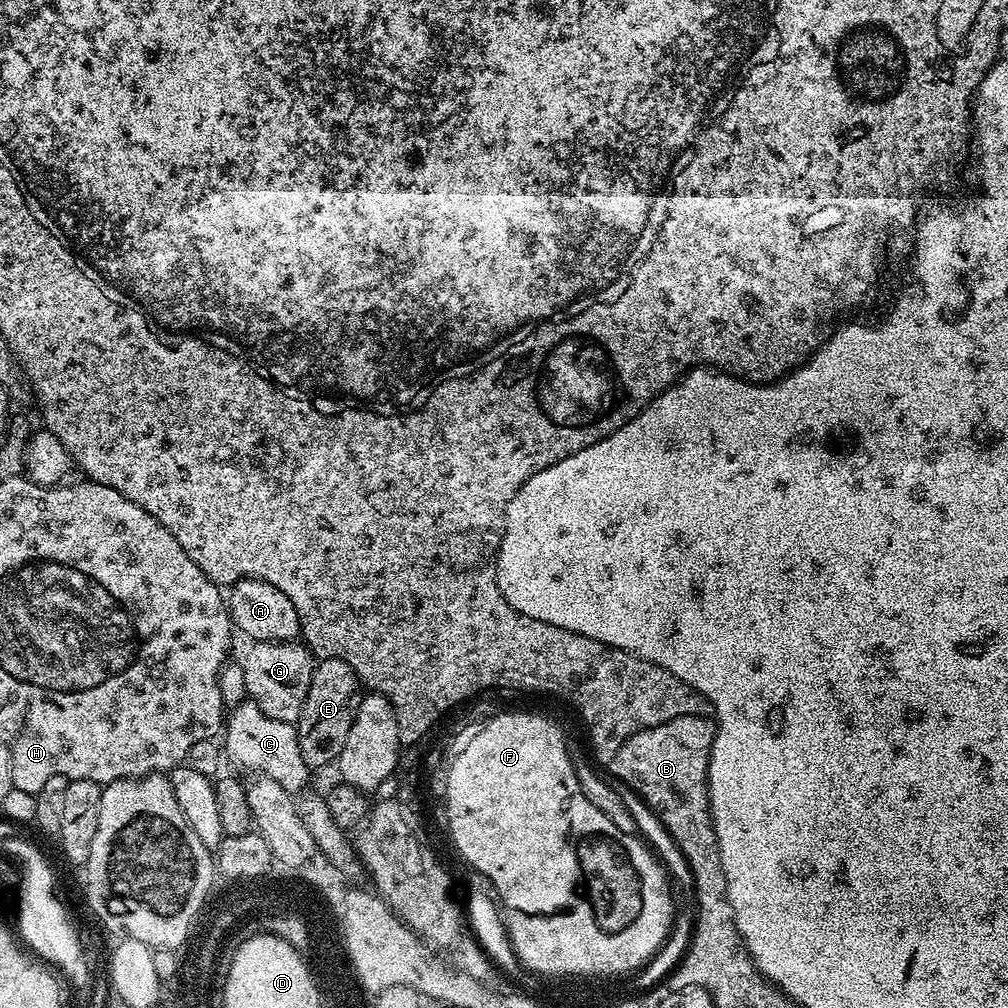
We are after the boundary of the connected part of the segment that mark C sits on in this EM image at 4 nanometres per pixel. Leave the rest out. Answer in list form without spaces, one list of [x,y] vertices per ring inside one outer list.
[[[247,698],[241,700],[241,704],[233,712],[231,709],[226,716],[222,744],[227,755],[232,755],[234,763],[249,768],[252,774],[274,778],[287,792],[303,793],[309,787],[310,769],[302,758],[302,750],[298,750],[298,734],[295,724],[266,718],[266,714],[262,714],[262,710],[258,710],[255,702]]]

